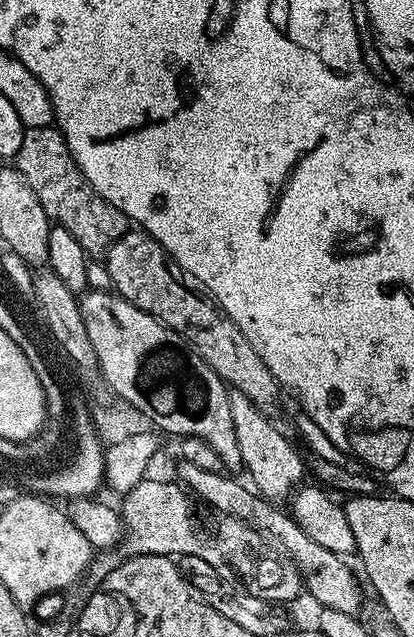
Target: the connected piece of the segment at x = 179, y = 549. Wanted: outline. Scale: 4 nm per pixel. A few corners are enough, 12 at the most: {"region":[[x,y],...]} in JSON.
{"region":[[176,480],[123,495],[124,536],[93,557],[85,591],[140,554],[202,556],[262,573],[265,539],[235,520],[207,534]]}

